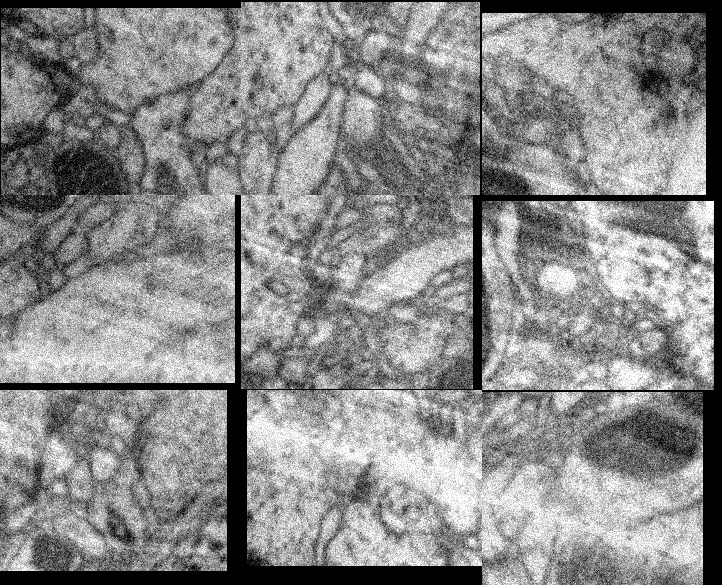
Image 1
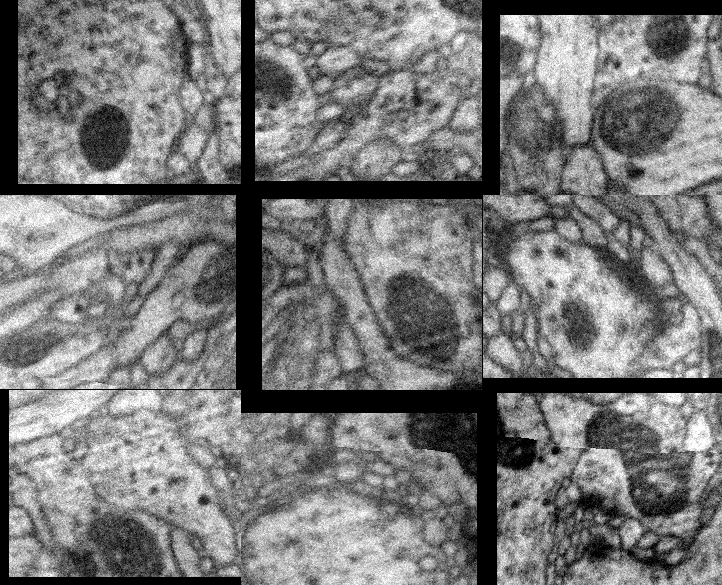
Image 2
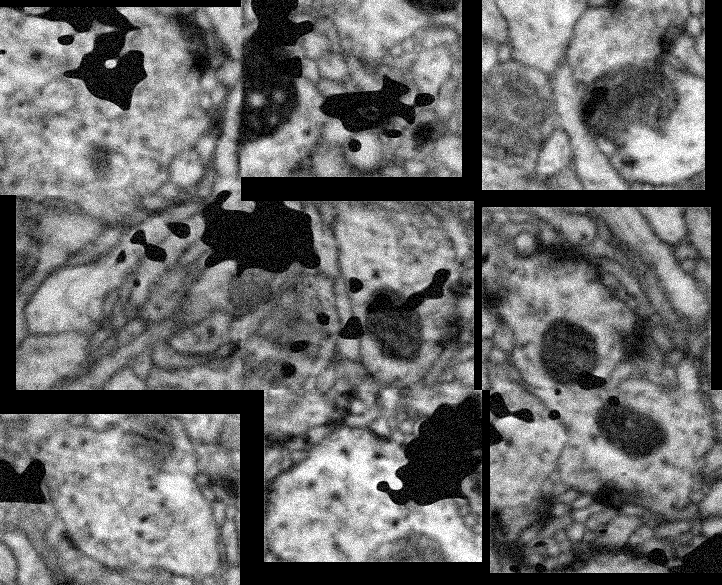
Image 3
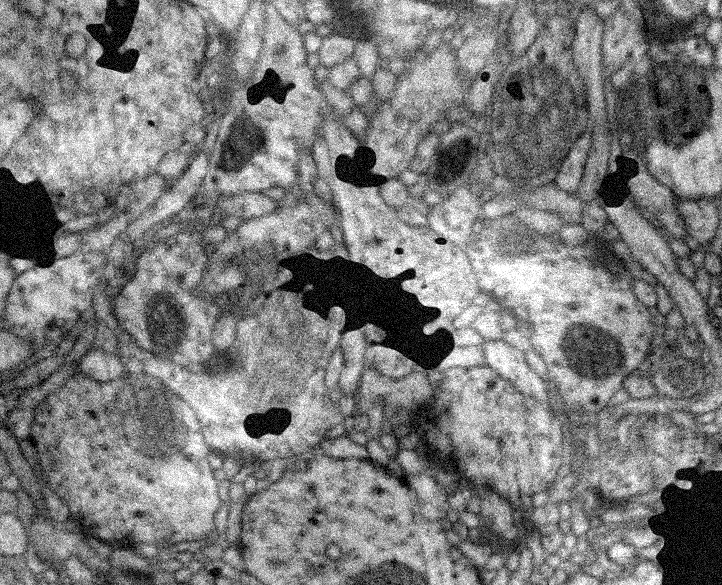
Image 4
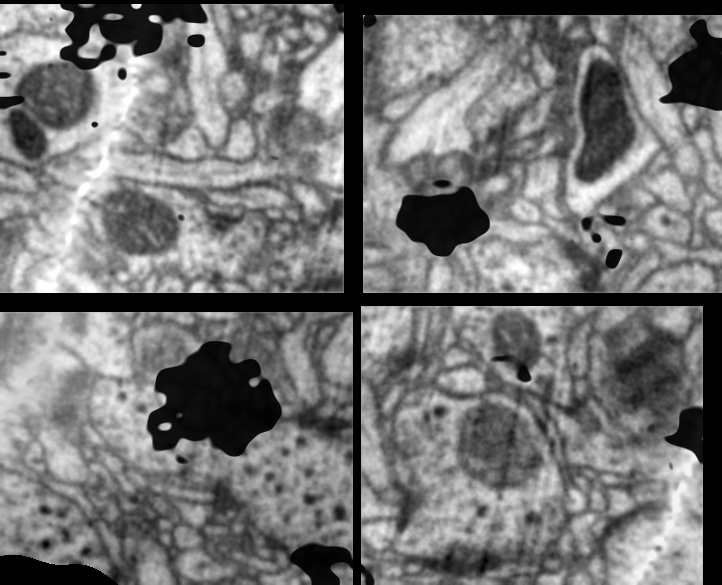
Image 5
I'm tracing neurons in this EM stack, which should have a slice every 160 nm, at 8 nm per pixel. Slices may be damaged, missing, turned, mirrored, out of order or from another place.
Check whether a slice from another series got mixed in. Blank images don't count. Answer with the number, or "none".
1

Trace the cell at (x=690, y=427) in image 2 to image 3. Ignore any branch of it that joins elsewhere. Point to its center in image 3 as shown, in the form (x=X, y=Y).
(x=721, y=397)

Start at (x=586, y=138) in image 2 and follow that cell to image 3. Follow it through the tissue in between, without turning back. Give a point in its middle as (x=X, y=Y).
(x=542, y=12)

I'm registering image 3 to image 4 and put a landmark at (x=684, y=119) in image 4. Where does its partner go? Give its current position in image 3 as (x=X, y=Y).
(x=660, y=121)

